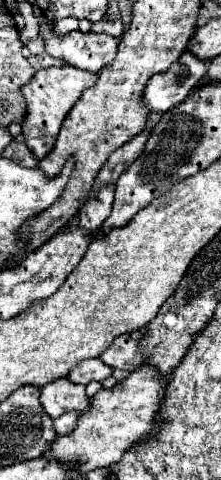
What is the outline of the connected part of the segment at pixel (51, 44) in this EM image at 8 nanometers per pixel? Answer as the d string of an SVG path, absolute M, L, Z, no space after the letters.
M40 16L40 38L46 42L46 52L54 58L60 58L64 64L98 72L100 68L112 64L118 38L112 38L108 34L96 34L96 32L80 32L74 30L70 34L56 34L54 22L50 18Z

